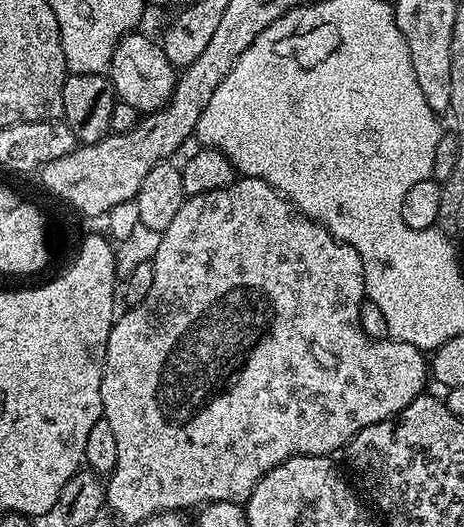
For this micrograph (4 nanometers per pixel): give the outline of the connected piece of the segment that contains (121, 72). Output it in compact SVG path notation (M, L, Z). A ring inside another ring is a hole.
M139 32L125 34L112 52L108 82L118 95L117 101L132 104L143 115L162 109L170 101L176 81L176 68L162 55L159 43Z

